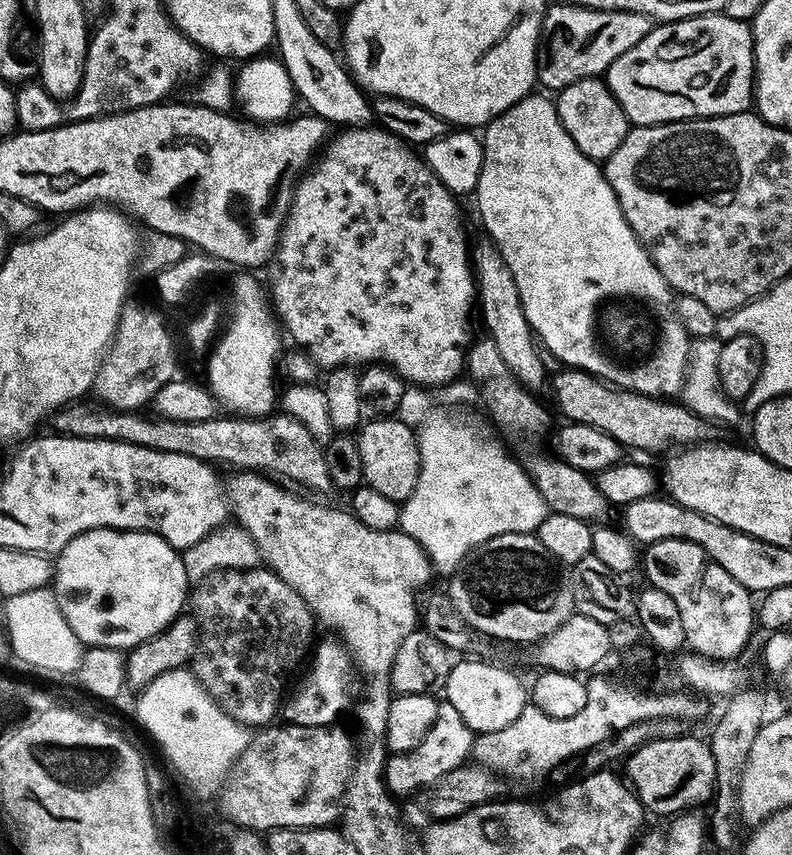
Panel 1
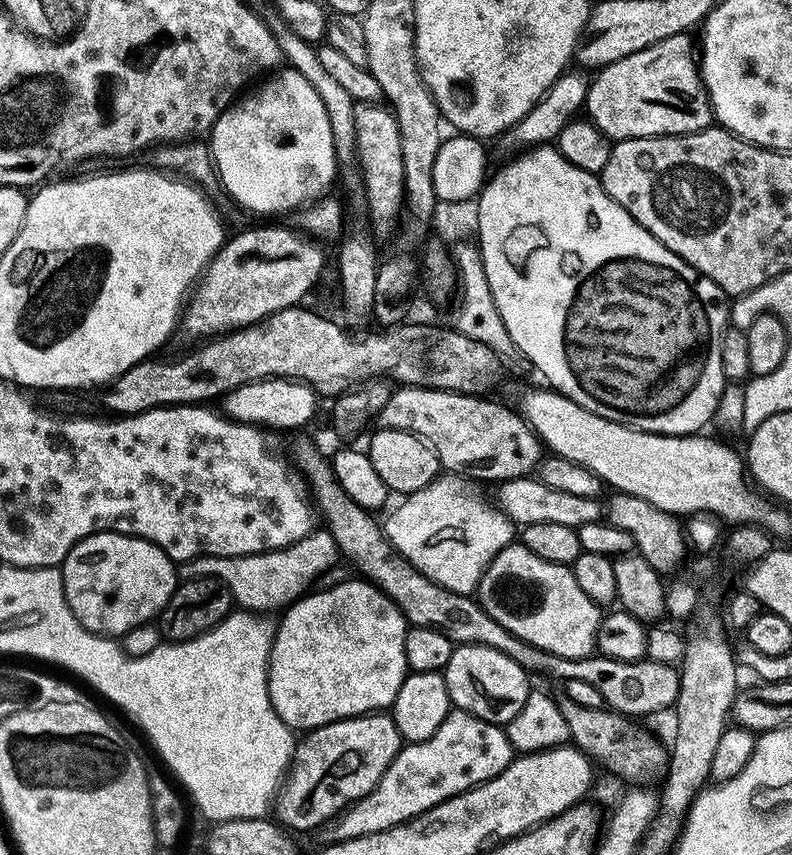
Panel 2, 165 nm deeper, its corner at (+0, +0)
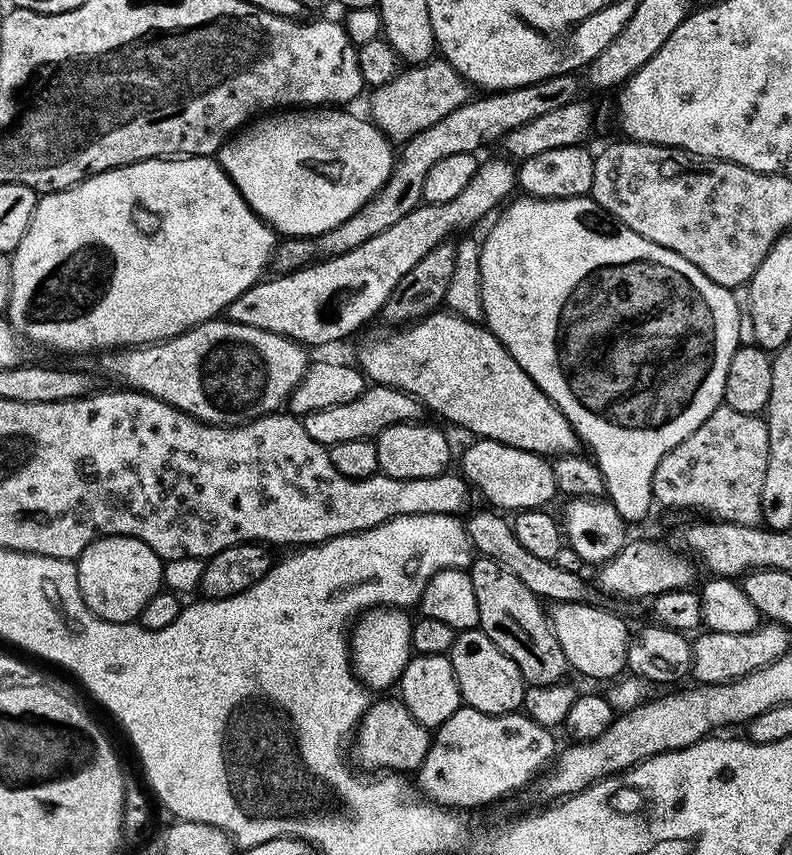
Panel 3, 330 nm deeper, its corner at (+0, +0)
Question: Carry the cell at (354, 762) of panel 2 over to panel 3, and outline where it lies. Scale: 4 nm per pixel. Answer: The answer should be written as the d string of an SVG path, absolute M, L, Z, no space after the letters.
M376 700L363 709L354 729L356 741L352 744L352 756L364 768L389 768L389 773L404 774L419 769L426 758L430 743L429 729L422 727L410 714L403 700Z

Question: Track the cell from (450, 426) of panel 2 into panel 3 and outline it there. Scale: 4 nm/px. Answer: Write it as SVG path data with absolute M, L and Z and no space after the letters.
M377 384L367 387L360 397L349 403L340 403L326 409L312 411L303 417L304 429L312 440L318 441L324 447L332 447L344 441L369 439L379 435L384 428L417 419L420 411L419 401L400 388L388 384Z

